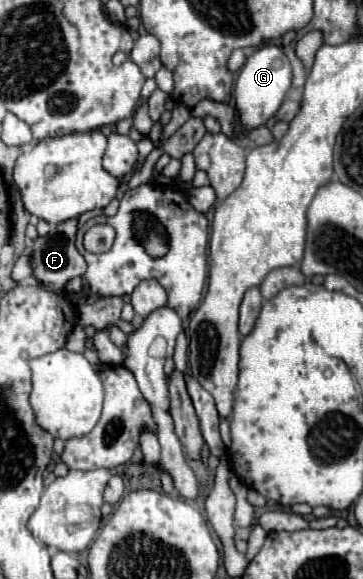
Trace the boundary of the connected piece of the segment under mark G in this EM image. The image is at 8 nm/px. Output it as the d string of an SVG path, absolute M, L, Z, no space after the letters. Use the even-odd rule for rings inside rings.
M264 44L252 56L248 56L246 64L236 76L236 86L234 86L236 108L238 108L244 130L254 130L254 128L264 126L278 112L290 88L290 82L292 82L292 68L280 46Z

